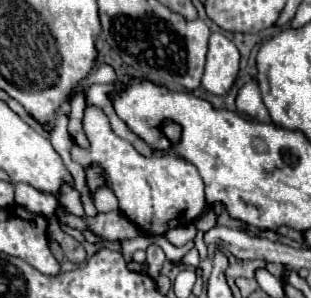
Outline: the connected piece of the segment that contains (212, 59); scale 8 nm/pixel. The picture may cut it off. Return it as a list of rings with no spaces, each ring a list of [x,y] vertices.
[[[212,33],[206,53],[206,69],[202,87],[212,95],[226,95],[236,81],[240,67],[240,53],[236,45],[222,33]]]

